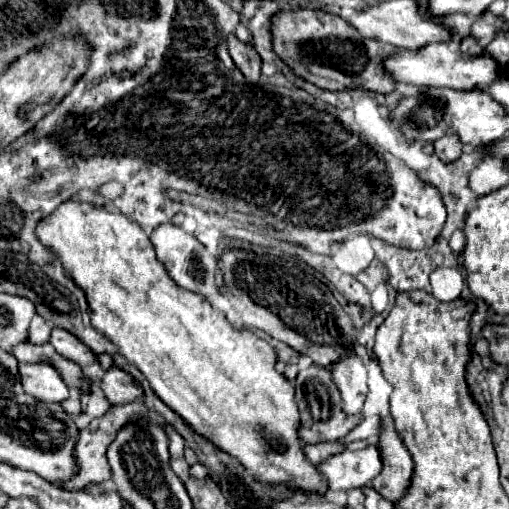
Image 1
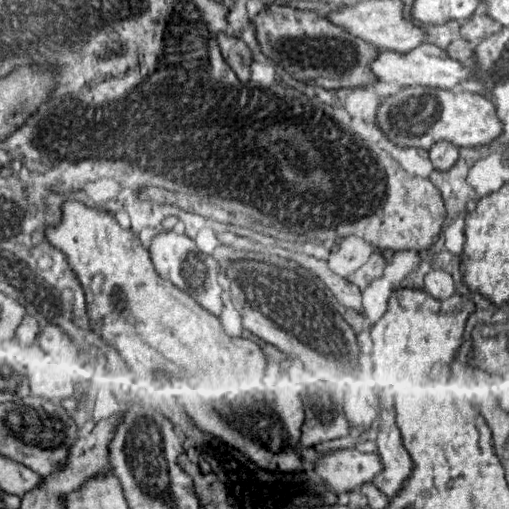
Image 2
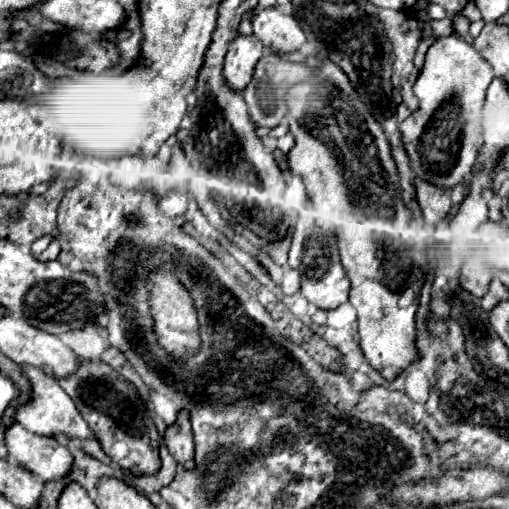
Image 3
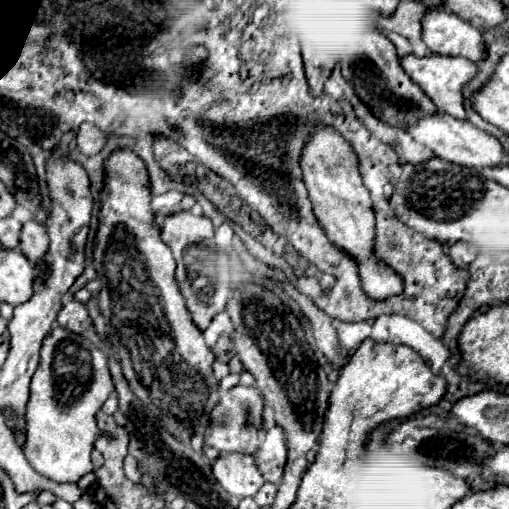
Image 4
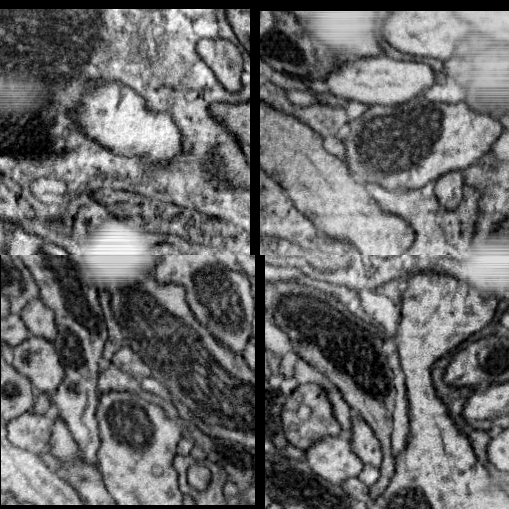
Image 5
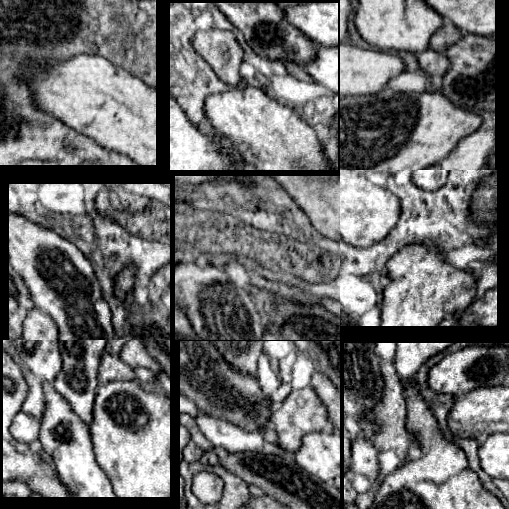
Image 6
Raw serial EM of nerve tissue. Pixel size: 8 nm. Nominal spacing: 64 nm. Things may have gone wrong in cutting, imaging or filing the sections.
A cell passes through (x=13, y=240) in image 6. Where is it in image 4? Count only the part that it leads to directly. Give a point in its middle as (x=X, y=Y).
(x=68, y=224)

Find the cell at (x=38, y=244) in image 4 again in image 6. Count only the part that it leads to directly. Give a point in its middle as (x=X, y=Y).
(x=38, y=330)

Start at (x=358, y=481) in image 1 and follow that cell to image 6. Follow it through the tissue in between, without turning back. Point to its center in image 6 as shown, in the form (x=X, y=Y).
(x=322, y=454)

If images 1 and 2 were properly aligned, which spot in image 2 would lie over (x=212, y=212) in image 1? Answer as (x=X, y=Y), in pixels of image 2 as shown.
(x=206, y=212)

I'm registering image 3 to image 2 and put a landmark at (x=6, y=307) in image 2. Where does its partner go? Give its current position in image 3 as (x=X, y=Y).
(x=499, y=322)

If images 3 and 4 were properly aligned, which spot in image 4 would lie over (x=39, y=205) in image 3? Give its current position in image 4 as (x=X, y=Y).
(x=478, y=289)

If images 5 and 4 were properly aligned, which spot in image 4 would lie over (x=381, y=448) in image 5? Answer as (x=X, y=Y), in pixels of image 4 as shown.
(x=283, y=479)

